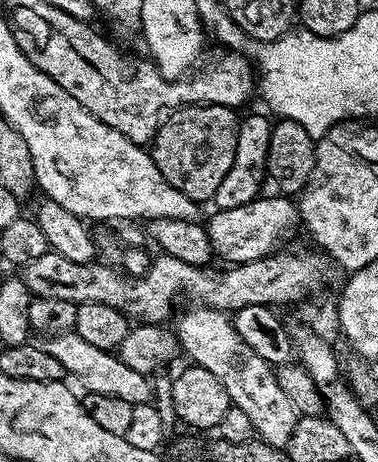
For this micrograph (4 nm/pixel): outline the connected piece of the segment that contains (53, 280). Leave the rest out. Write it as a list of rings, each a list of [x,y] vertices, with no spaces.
[[[50,249],[44,253],[40,259],[33,261],[25,269],[25,278],[27,288],[31,290],[32,296],[35,297],[53,297],[69,301],[76,305],[81,303],[101,303],[110,305],[118,309],[128,318],[135,320],[143,325],[161,325],[173,311],[177,299],[181,293],[185,293],[191,297],[191,301],[198,306],[217,308],[219,311],[237,312],[246,305],[267,305],[282,307],[287,303],[297,301],[304,302],[310,298],[313,293],[325,286],[330,277],[333,263],[329,257],[319,251],[313,253],[281,253],[276,252],[274,255],[265,258],[259,258],[257,261],[249,261],[228,267],[220,267],[215,269],[211,267],[197,267],[189,265],[188,262],[180,261],[177,257],[169,257],[168,255],[158,254],[150,265],[150,269],[141,276],[128,275],[116,269],[110,269],[109,266],[99,263],[103,261],[92,261],[90,263],[82,263],[81,261],[69,261],[69,257],[61,257],[55,251]]]

